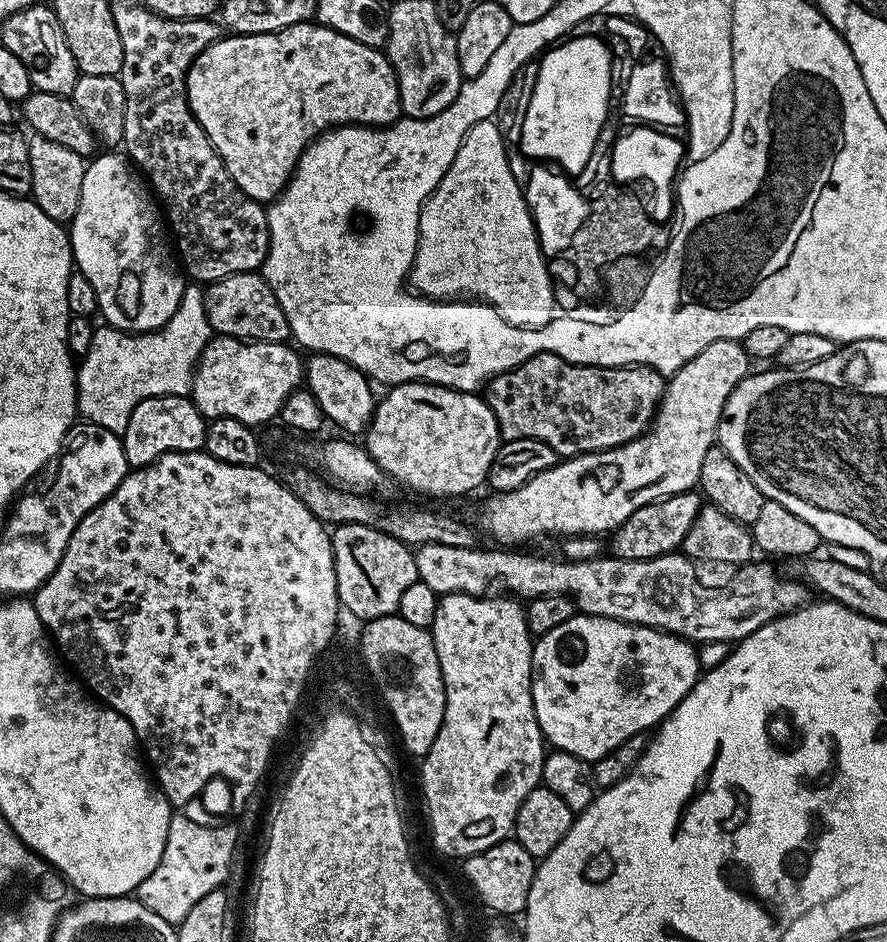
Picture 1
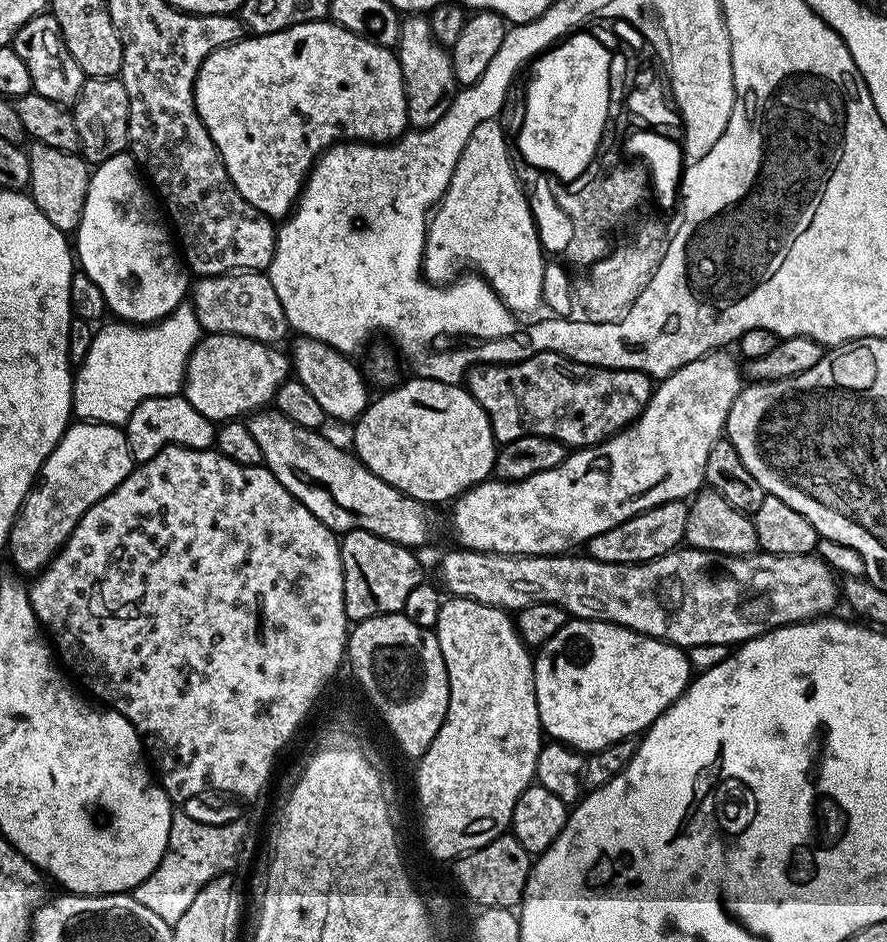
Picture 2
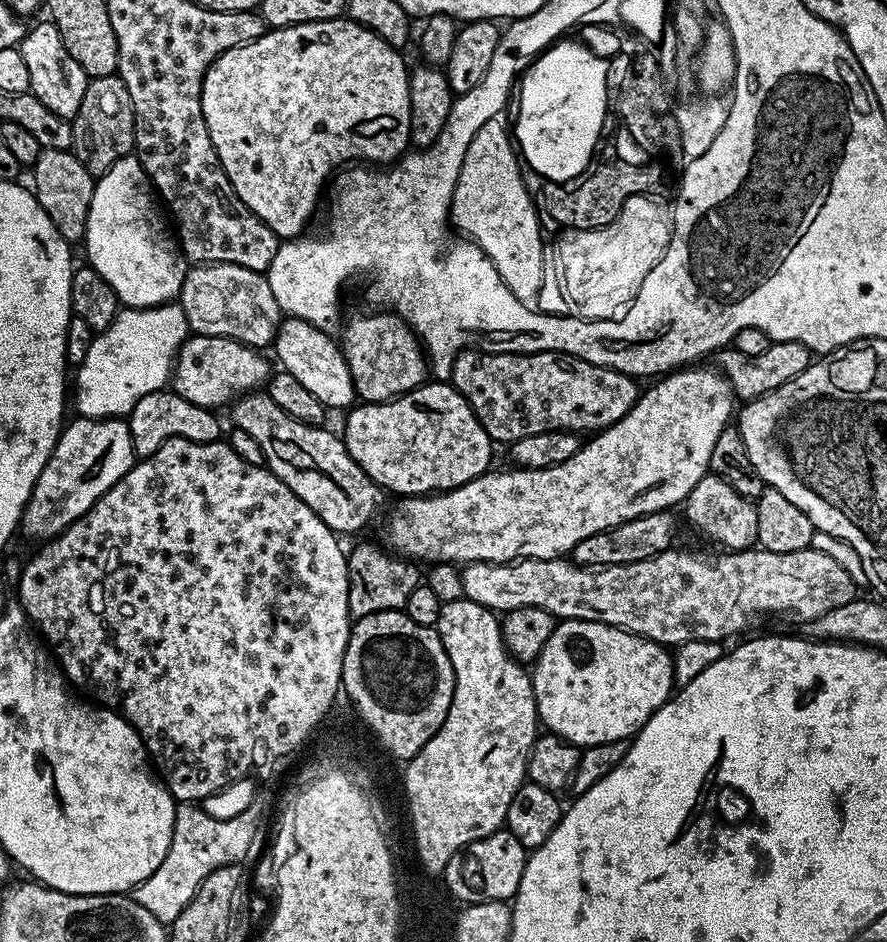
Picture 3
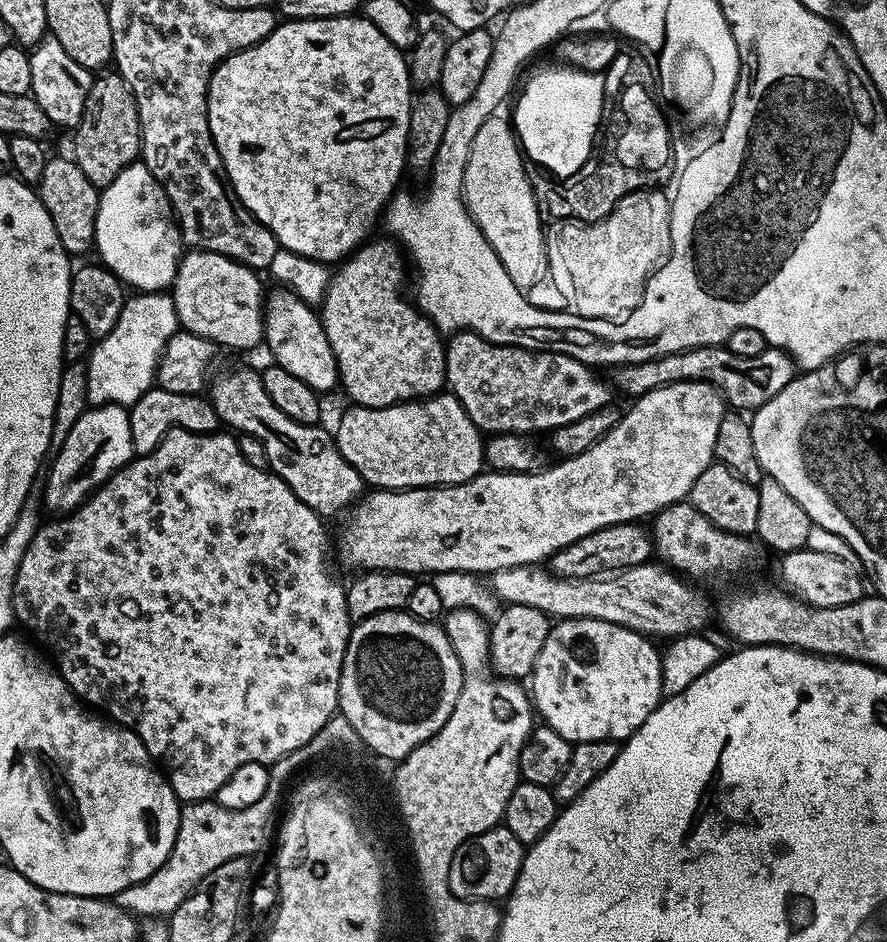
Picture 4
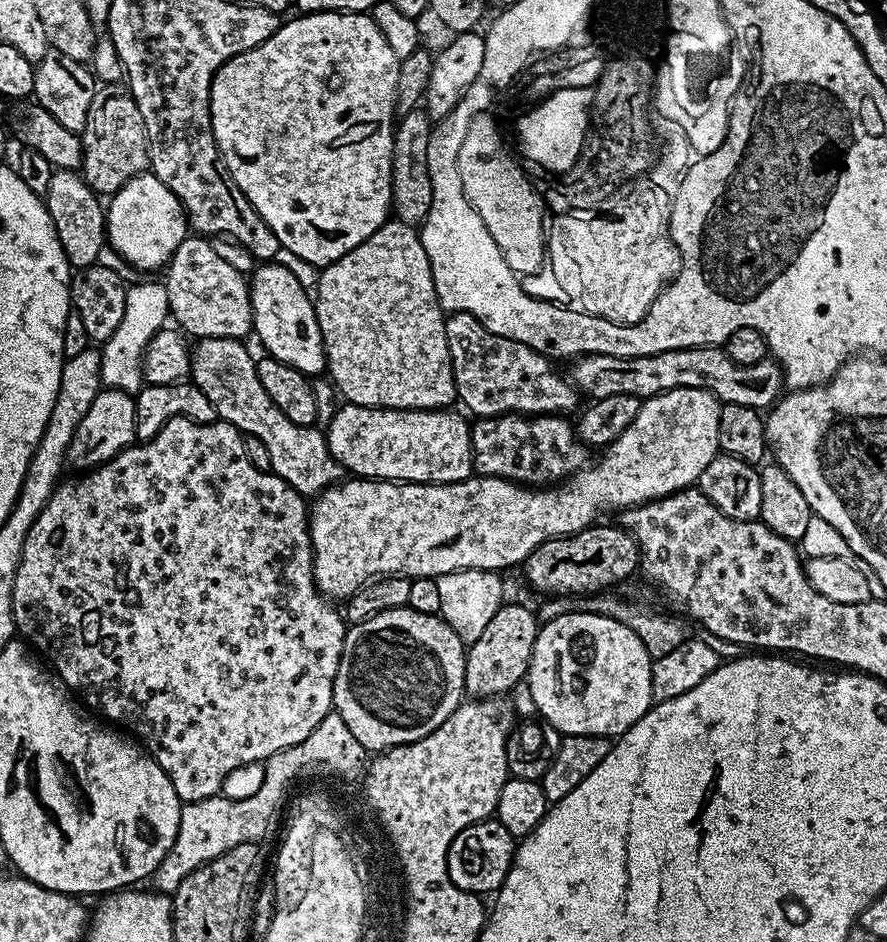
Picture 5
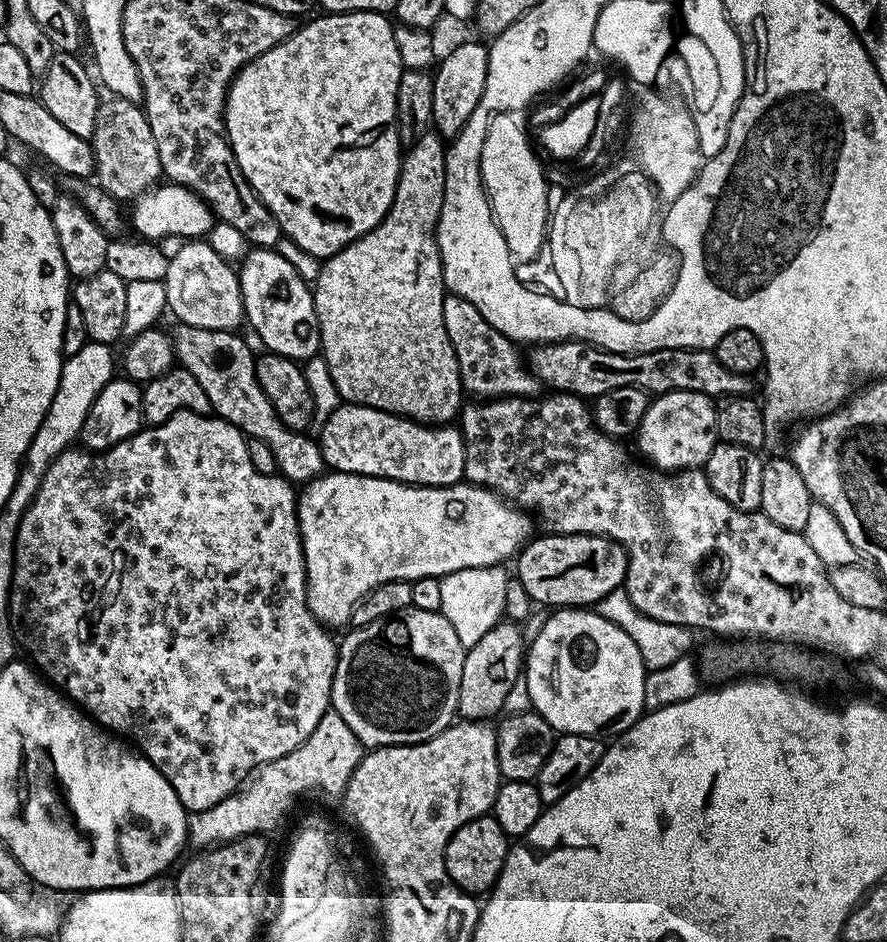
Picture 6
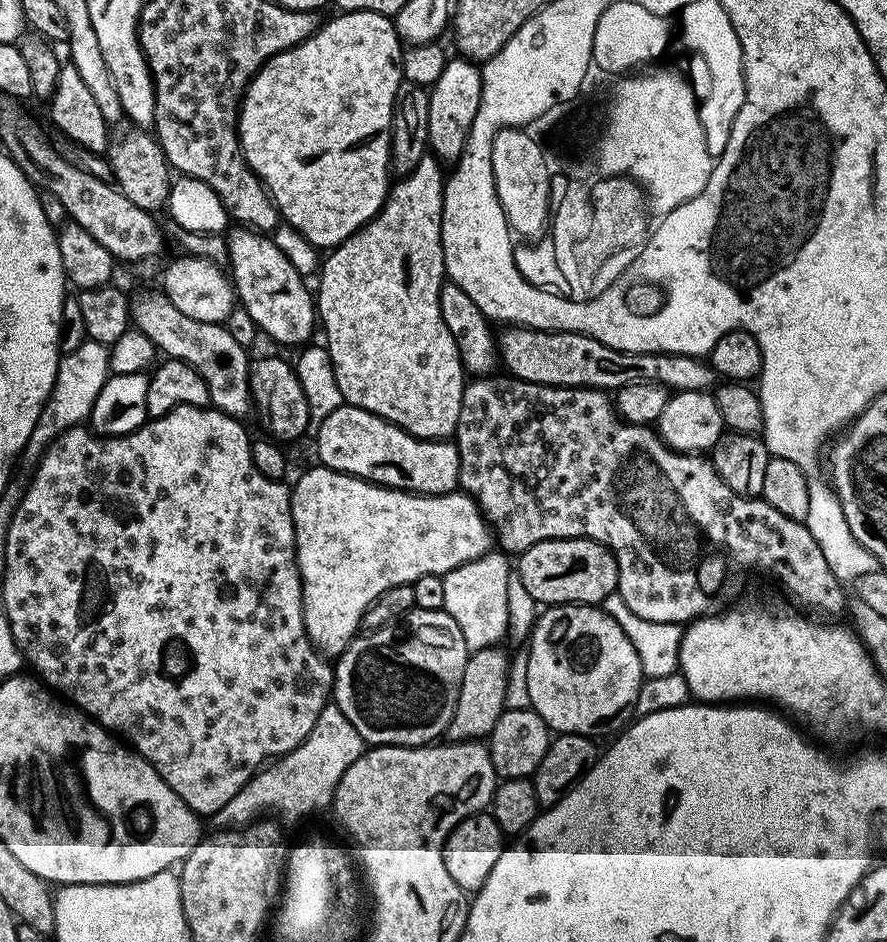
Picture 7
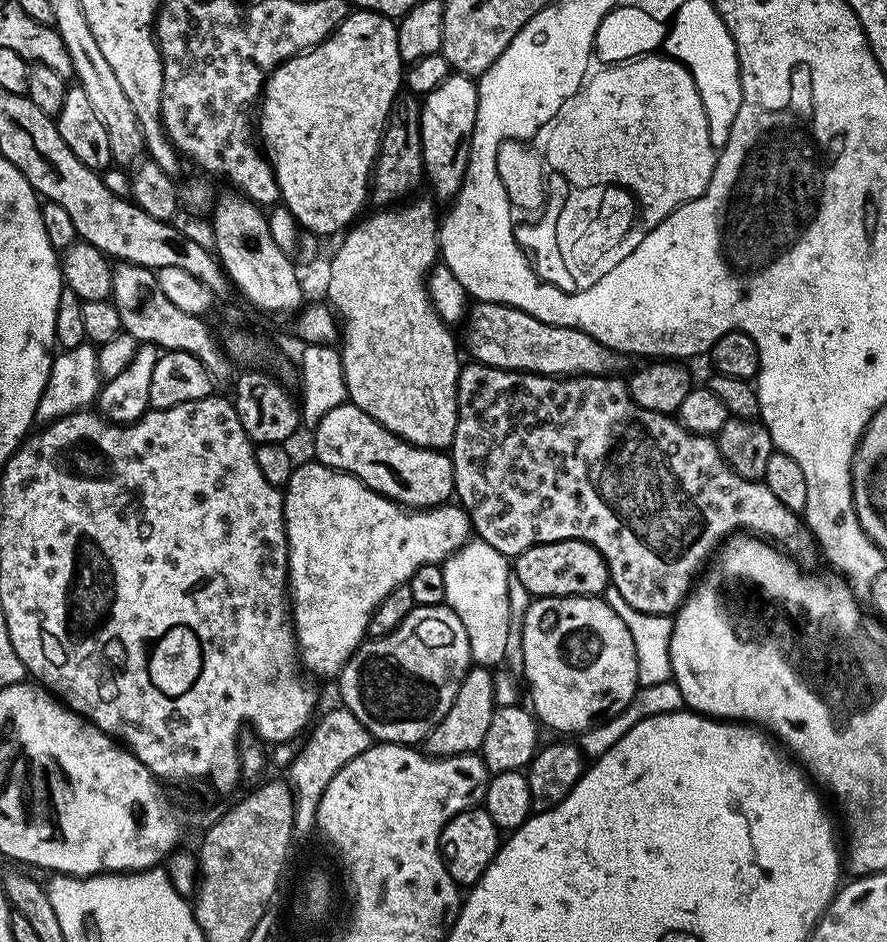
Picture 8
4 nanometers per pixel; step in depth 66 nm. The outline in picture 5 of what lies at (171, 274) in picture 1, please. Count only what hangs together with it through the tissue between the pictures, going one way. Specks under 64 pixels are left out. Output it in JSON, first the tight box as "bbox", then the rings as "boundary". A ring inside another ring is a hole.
{"bbox":[106,171,190,269],"boundary":[[[151,171],[139,172],[130,182],[126,182],[117,192],[112,193],[106,204],[106,240],[112,248],[128,264],[136,268],[163,269],[178,250],[182,241],[190,235],[188,213],[184,211],[182,202],[161,180],[153,176]]]}

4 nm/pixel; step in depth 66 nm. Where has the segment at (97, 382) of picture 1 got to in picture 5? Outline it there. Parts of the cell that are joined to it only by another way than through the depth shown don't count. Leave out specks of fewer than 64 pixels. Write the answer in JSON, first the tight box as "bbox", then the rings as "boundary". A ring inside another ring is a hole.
{"bbox":[99,280,169,394],"boundary":[[[148,280],[145,284],[131,285],[127,289],[122,322],[99,349],[100,383],[104,388],[117,388],[133,394],[140,391],[144,384],[144,371],[140,368],[140,361],[144,358],[150,338],[154,338],[154,334],[158,334],[158,330],[165,327],[169,316],[168,289],[163,283],[155,284]]]}

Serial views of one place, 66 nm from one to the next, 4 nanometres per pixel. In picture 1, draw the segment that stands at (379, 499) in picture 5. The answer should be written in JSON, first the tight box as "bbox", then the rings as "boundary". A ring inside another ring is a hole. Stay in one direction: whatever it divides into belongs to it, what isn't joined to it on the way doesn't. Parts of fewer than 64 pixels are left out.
{"bbox":[483,341,750,546],"boundary":[[[741,341],[710,342],[702,354],[690,358],[677,372],[671,373],[660,407],[656,409],[656,417],[652,419],[652,427],[644,435],[605,452],[587,452],[561,459],[553,468],[542,470],[542,474],[530,478],[522,486],[492,494],[484,504],[483,531],[488,531],[496,539],[493,541],[504,546],[520,546],[523,540],[536,540],[539,536],[563,538],[608,534],[626,522],[634,510],[679,492],[693,491],[700,483],[706,450],[716,444],[716,427],[726,406],[726,398],[730,398],[734,386],[738,386],[749,372],[750,361]]]}

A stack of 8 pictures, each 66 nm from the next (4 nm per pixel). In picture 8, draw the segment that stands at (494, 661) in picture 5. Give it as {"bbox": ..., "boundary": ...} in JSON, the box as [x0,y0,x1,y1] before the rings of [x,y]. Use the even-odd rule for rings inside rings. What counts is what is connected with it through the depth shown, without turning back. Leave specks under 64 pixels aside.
{"bbox":[422,667,498,758],"boundary":[[[469,667],[462,678],[462,686],[458,686],[458,694],[454,694],[454,702],[450,710],[446,710],[446,718],[432,728],[432,732],[424,741],[422,748],[433,758],[446,756],[462,756],[479,753],[482,742],[486,742],[486,730],[490,726],[490,718],[494,718],[498,701],[496,701],[496,684],[492,681],[493,673],[484,667]]]}

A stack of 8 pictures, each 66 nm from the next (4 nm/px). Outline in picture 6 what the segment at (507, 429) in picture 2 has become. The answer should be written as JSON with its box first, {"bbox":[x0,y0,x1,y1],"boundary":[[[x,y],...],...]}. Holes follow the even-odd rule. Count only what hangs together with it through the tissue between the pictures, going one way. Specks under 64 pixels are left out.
{"bbox":[442,295,541,398],"boundary":[[[445,295],[442,322],[446,326],[446,334],[450,334],[450,346],[454,346],[454,354],[458,358],[460,387],[465,393],[473,392],[476,398],[536,398],[541,395],[541,382],[528,367],[521,349],[513,340],[506,338],[506,334],[490,326],[490,322],[478,314],[474,302],[466,302],[466,298],[461,296]]]}

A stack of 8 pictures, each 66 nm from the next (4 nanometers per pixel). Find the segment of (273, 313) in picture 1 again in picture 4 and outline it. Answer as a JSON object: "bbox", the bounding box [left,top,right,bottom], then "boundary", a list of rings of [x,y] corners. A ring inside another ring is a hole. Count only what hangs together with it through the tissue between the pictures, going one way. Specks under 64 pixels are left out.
{"bbox":[170,251,266,349],"boundary":[[[185,251],[170,289],[180,328],[213,340],[221,349],[259,345],[264,338],[266,288],[256,276],[245,264],[217,252]]]}

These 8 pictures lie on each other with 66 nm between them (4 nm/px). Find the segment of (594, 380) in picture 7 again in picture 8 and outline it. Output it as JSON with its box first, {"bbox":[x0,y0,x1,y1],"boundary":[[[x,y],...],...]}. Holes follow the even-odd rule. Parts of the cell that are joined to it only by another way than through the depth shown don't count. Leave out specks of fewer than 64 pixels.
{"bbox":[466,304,629,376],"boundary":[[[505,304],[471,305],[466,317],[468,352],[473,361],[507,372],[533,372],[539,376],[620,376],[629,371],[629,357],[590,338],[582,330],[542,322]],[[628,368],[628,369],[627,369]],[[625,371],[625,372],[624,372]]]}

